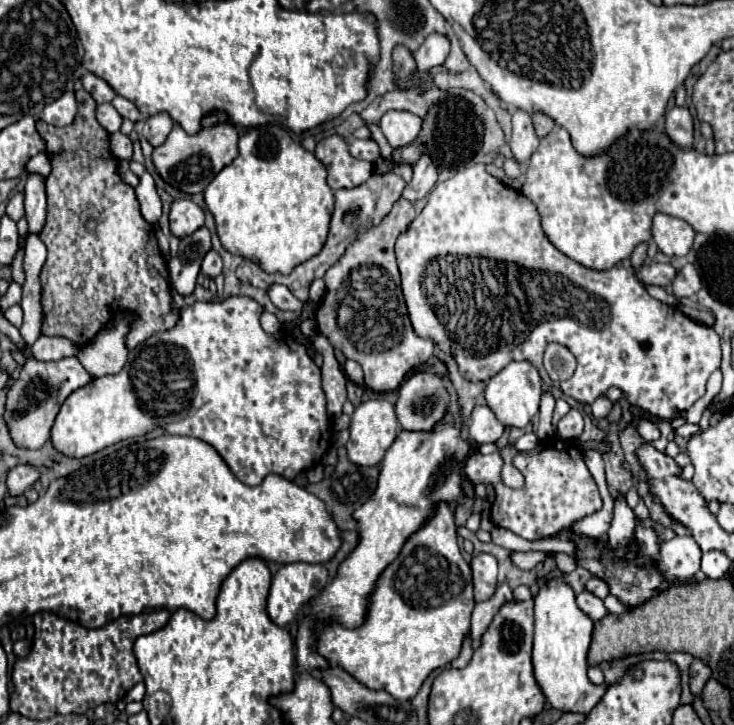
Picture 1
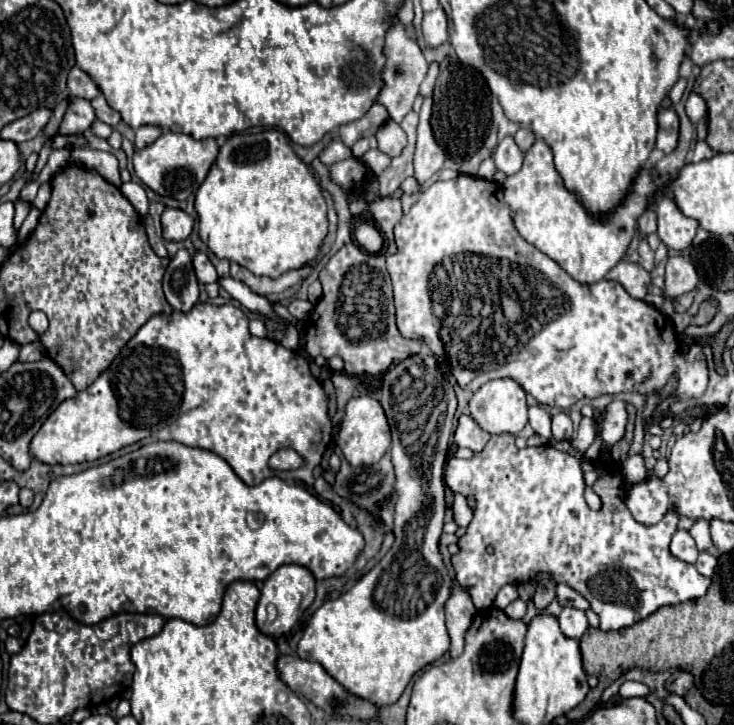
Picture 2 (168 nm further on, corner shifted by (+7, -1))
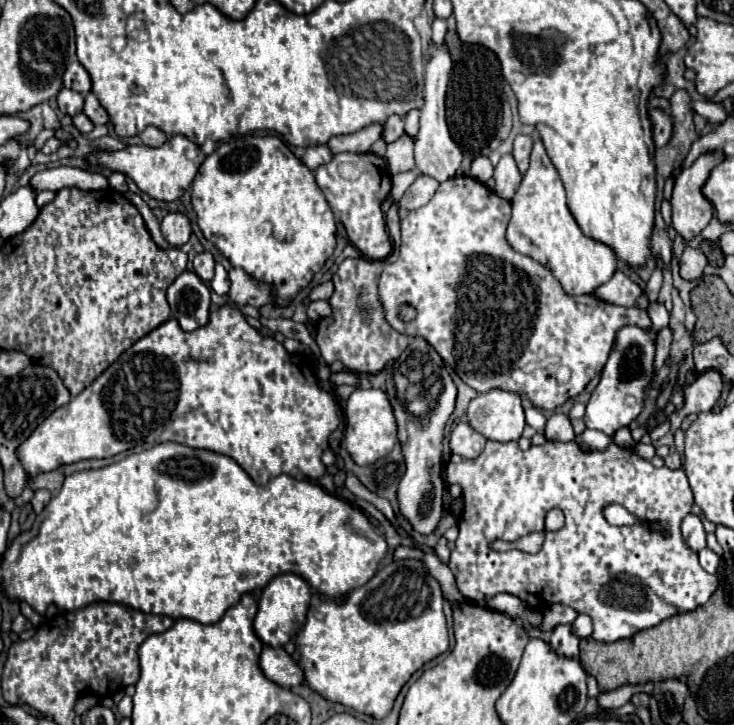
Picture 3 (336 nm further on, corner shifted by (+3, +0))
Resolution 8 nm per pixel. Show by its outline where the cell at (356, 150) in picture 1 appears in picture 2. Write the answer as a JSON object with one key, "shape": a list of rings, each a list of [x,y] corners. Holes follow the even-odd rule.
{"shape":[[[332,141],[322,153],[320,153],[320,161],[324,165],[334,165],[338,161],[344,161],[344,159],[350,159],[352,157],[352,149],[346,147],[342,141]]]}

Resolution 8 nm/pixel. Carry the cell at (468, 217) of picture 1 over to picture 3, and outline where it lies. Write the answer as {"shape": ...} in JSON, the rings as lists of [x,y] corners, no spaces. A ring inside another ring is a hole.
{"shape":[[[456,176],[442,182],[426,206],[408,212],[402,220],[400,256],[382,270],[378,296],[384,316],[394,330],[404,336],[422,336],[428,340],[442,360],[446,364],[450,362],[454,372],[474,390],[488,392],[492,388],[502,388],[516,392],[518,388],[518,392],[526,394],[536,408],[554,410],[566,400],[576,398],[586,384],[602,372],[618,328],[628,324],[648,328],[650,318],[646,310],[596,302],[592,294],[584,294],[580,298],[564,294],[560,282],[556,282],[546,266],[540,266],[540,262],[508,246],[508,220],[510,202],[498,198],[478,180]],[[402,302],[408,302],[418,310],[418,316],[412,322],[400,320],[398,308]],[[530,364],[534,366],[534,372],[524,372]],[[560,368],[568,370],[566,380],[558,378]]]}

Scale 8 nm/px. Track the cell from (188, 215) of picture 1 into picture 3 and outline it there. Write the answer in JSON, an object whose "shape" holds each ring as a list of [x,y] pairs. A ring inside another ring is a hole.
{"shape":[[[168,214],[162,220],[162,234],[170,246],[180,248],[190,238],[190,222],[184,214]]]}

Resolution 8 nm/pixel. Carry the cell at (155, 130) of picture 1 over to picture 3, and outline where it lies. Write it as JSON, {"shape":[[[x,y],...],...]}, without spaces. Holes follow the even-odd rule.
{"shape":[[[148,126],[148,128],[140,134],[140,140],[142,140],[146,146],[162,146],[162,144],[168,140],[168,136],[166,136],[162,130],[158,130],[156,126]]]}

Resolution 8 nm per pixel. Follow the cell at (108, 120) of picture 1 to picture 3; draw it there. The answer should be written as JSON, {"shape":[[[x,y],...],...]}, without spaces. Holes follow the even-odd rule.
{"shape":[[[62,88],[56,98],[58,98],[60,112],[64,112],[68,116],[74,116],[74,114],[82,112],[82,106],[84,106],[84,96],[82,94],[78,94],[70,88]]]}

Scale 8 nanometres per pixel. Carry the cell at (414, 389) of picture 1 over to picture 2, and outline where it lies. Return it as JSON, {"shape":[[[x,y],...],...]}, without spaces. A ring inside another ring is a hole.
{"shape":[[[418,353],[412,355],[408,359],[404,359],[402,363],[396,365],[396,369],[390,369],[384,377],[382,377],[382,407],[386,411],[388,423],[392,427],[392,463],[396,469],[396,513],[394,513],[394,545],[390,547],[390,551],[366,573],[362,575],[362,579],[358,579],[354,583],[354,587],[350,587],[346,593],[342,593],[338,599],[334,601],[326,601],[308,621],[306,631],[298,643],[298,657],[300,659],[308,659],[308,661],[318,661],[340,685],[344,685],[348,691],[352,691],[354,695],[362,697],[362,699],[370,699],[372,703],[376,703],[378,707],[384,705],[392,705],[400,699],[400,695],[404,693],[406,685],[410,683],[410,679],[414,677],[414,673],[418,673],[422,667],[434,663],[436,659],[440,659],[448,649],[450,649],[450,639],[448,639],[448,631],[446,631],[446,615],[444,615],[444,605],[446,601],[452,597],[452,585],[454,585],[454,577],[450,575],[442,553],[438,549],[440,543],[440,535],[442,535],[442,525],[444,525],[444,511],[446,511],[446,501],[444,501],[444,465],[446,465],[446,455],[448,455],[448,437],[452,433],[452,419],[454,419],[454,411],[456,411],[456,395],[450,383],[444,383],[442,373],[438,371],[438,363],[434,357]]]}

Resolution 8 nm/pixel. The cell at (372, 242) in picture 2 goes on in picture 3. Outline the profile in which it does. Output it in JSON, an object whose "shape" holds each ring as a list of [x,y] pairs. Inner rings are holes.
{"shape":[[[336,154],[328,164],[316,170],[316,182],[322,188],[334,216],[346,228],[348,240],[358,248],[358,252],[368,260],[384,260],[392,252],[392,242],[386,230],[382,202],[390,194],[392,182],[386,160],[378,154]]]}

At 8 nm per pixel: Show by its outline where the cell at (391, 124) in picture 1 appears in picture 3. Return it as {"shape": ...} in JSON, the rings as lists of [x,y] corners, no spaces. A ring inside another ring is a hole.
{"shape":[[[402,136],[400,140],[388,144],[388,150],[386,150],[384,158],[388,162],[390,174],[416,170],[416,164],[414,164],[414,142],[408,136]]]}

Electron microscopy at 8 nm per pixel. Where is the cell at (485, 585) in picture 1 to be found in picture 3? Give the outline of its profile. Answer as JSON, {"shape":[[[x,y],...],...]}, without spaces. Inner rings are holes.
{"shape":[[[486,442],[486,448],[476,460],[448,464],[446,480],[448,484],[460,484],[464,498],[464,510],[458,522],[460,534],[450,556],[450,570],[456,578],[460,594],[478,606],[500,592],[518,596],[536,612],[544,612],[552,604],[566,604],[578,614],[592,618],[594,640],[616,642],[632,638],[636,632],[652,628],[674,614],[684,614],[706,604],[718,586],[716,576],[708,574],[700,566],[698,552],[690,550],[680,534],[680,522],[694,504],[692,490],[682,468],[654,468],[634,450],[626,450],[614,442],[610,442],[602,452],[584,452],[576,442],[546,442],[544,446],[532,446],[528,452],[522,452],[518,442]],[[608,504],[620,504],[630,514],[638,514],[646,520],[666,522],[668,536],[646,532],[644,526],[608,524],[604,518],[604,508]],[[552,508],[560,508],[564,512],[566,524],[558,532],[546,532],[540,552],[496,552],[490,548],[494,540],[516,542],[530,532],[544,530],[546,512]]]}

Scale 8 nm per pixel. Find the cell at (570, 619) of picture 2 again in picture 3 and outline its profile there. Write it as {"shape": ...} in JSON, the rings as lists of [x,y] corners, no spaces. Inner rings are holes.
{"shape":[[[570,624],[564,626],[556,626],[550,638],[550,648],[566,658],[578,658],[578,642],[580,638],[576,638],[570,630]]]}

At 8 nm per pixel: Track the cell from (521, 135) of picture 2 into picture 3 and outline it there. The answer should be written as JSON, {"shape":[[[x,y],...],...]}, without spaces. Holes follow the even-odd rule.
{"shape":[[[516,136],[514,140],[514,150],[512,150],[512,156],[516,160],[516,166],[518,170],[524,174],[528,170],[528,164],[530,164],[530,152],[532,152],[532,136]]]}

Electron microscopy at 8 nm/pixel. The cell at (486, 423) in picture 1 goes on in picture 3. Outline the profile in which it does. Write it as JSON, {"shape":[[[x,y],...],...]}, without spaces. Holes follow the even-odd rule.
{"shape":[[[460,422],[452,434],[450,434],[450,450],[454,454],[460,454],[462,458],[476,458],[486,444],[486,438],[482,434],[476,434],[468,426],[468,422]]]}

